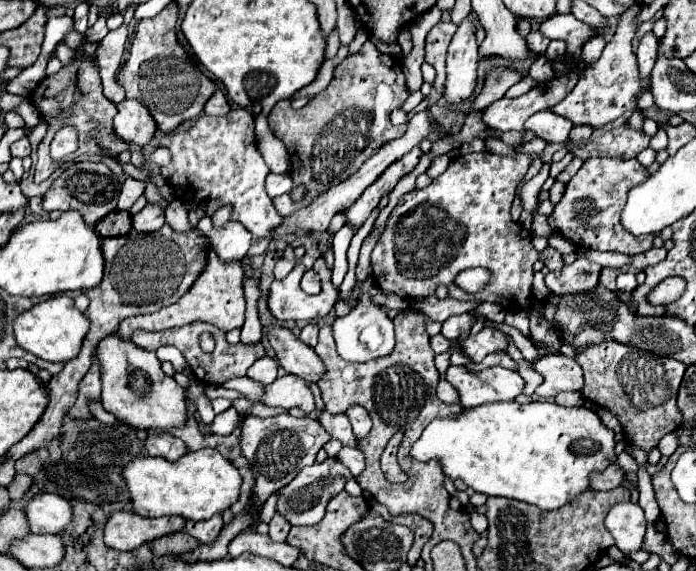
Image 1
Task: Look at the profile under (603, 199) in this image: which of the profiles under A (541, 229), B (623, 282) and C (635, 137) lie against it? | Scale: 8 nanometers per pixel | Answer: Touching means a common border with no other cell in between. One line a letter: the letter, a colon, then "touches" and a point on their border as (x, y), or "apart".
A: touches (548, 223)
B: apart
C: touches (611, 157)

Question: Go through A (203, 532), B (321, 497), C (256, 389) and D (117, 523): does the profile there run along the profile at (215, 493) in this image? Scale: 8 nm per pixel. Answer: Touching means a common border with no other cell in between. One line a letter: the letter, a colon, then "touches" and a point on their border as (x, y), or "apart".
A: touches (204, 520)
B: apart
C: apart
D: touches (159, 516)

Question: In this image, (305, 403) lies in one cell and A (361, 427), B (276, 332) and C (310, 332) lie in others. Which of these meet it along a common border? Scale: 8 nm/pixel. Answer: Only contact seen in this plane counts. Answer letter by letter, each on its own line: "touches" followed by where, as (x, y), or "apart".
A: apart
B: touches (295, 375)
C: apart

